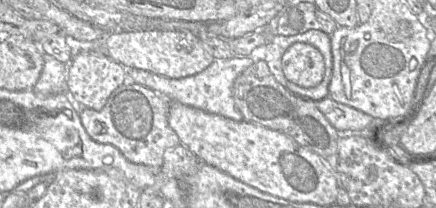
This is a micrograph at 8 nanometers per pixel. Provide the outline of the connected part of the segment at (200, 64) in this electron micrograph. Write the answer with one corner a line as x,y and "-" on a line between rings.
136,30
136,31
106,31
102,39
102,52
109,58
121,64
126,69
140,69
167,78
185,78
205,70
214,57
203,45
196,33
179,30

